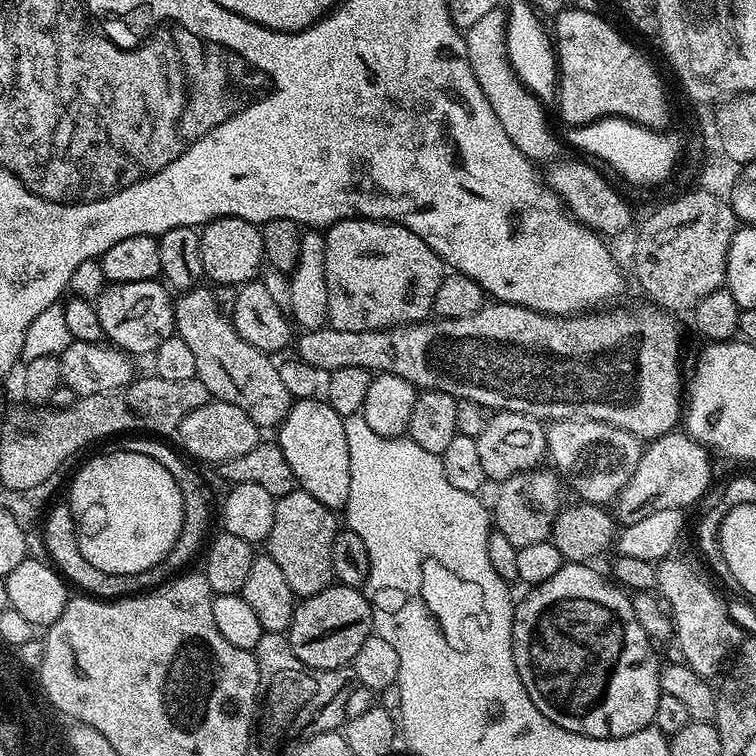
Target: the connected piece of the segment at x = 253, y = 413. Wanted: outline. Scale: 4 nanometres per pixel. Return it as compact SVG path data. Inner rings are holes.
M197 286L175 297L175 335L190 346L194 353L196 378L206 384L212 398L231 406L238 406L251 422L261 430L275 429L283 424L292 409L294 399L285 383L279 378L279 370L269 353L258 350L246 342L238 330L234 330L231 319L216 304L216 296L211 287Z

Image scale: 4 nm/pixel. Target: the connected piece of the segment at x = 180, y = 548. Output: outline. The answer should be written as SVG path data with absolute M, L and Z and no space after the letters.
M144 438L148 440L136 440L130 444L131 451L141 452L150 458L154 458L158 462L158 466L166 466L166 470L170 470L170 478L174 478L174 482L178 482L178 490L182 494L182 502L184 503L184 521L182 522L182 530L178 534L178 538L174 542L174 546L170 550L170 554L166 554L166 558L160 564L156 564L150 570L142 570L140 572L140 580L136 580L136 593L143 593L145 590L155 590L162 584L167 584L181 570L187 569L192 559L205 547L206 537L209 535L208 523L211 522L212 516L214 520L214 508L212 512L212 496L208 493L208 488L204 485L204 480L183 460L185 457L179 451L175 452L168 444L163 444L160 438Z

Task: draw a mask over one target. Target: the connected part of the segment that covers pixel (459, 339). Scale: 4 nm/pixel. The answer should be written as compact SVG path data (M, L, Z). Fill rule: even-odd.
M488 302L485 303L482 310L478 310L478 314L470 314L466 318L429 318L423 322L413 323L411 326L405 327L404 332L396 340L396 345L392 348L392 334L394 334L392 328L381 328L378 332L339 332L337 328L331 326L325 326L322 328L310 328L299 333L298 339L295 341L294 349L296 348L295 355L304 363L308 363L310 366L314 366L321 374L327 374L338 370L342 366L362 366L369 370L375 370L377 373L382 372L395 372L396 375L406 378L417 390L423 390L425 392L445 392L450 394L454 399L457 400L469 400L470 402L478 402L485 410L499 410L501 412L521 412L523 415L531 416L533 419L539 422L551 422L554 420L597 420L598 422L606 422L610 426L618 426L622 430L626 430L630 434L640 437L641 441L651 442L656 439L657 436L664 436L667 432L673 431L681 423L682 420L682 380L680 384L680 332L676 329L676 324L669 313L655 307L647 306L648 308L616 308L613 312L604 312L608 310L592 310L587 314L573 314L570 316L549 316L546 312L536 312L532 308L523 308L517 304L501 304L499 302Z

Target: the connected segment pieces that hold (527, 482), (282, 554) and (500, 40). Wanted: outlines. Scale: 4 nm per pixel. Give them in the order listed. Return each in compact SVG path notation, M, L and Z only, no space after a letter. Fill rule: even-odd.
M537 466L532 471L515 473L499 485L496 512L494 508L494 528L495 531L504 534L517 548L549 539L555 518L561 512L561 481L555 471L545 468Z
M302 490L276 497L274 526L270 526L266 555L278 562L293 597L313 596L333 583L332 551L338 531L336 516L337 513L333 509L322 506L318 498L310 498L310 494Z
M499 7L490 10L490 14L484 15L480 21L474 22L474 26L466 29L464 41L468 51L468 61L474 70L474 78L478 82L478 86L482 86L482 94L486 94L486 102L490 102L490 110L494 110L498 122L502 122L502 130L506 130L506 138L510 138L510 142L514 142L514 146L518 146L518 150L522 150L522 154L526 154L528 159L533 162L555 161L561 155L560 144L556 141L551 126L548 125L548 116L544 113L545 105L535 93L529 91L521 83L519 74L515 72L515 68L511 64L507 52L507 24L508 13L503 7Z

